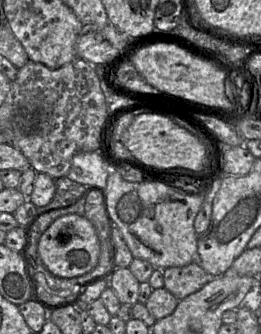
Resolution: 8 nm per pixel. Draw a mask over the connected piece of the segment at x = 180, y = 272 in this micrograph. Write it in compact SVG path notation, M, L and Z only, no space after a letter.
M192 262L185 266L163 269L164 287L178 300L200 290L214 278L199 264Z

